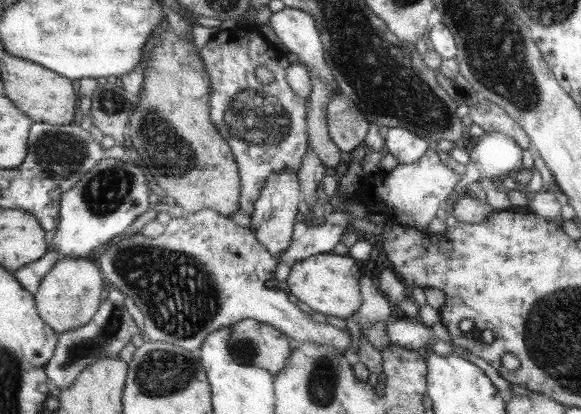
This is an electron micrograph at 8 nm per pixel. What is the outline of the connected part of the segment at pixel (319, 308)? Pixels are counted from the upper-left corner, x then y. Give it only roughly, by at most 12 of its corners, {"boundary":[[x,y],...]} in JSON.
{"boundary":[[346,255],[308,256],[286,279],[294,300],[346,319],[361,306]]}

